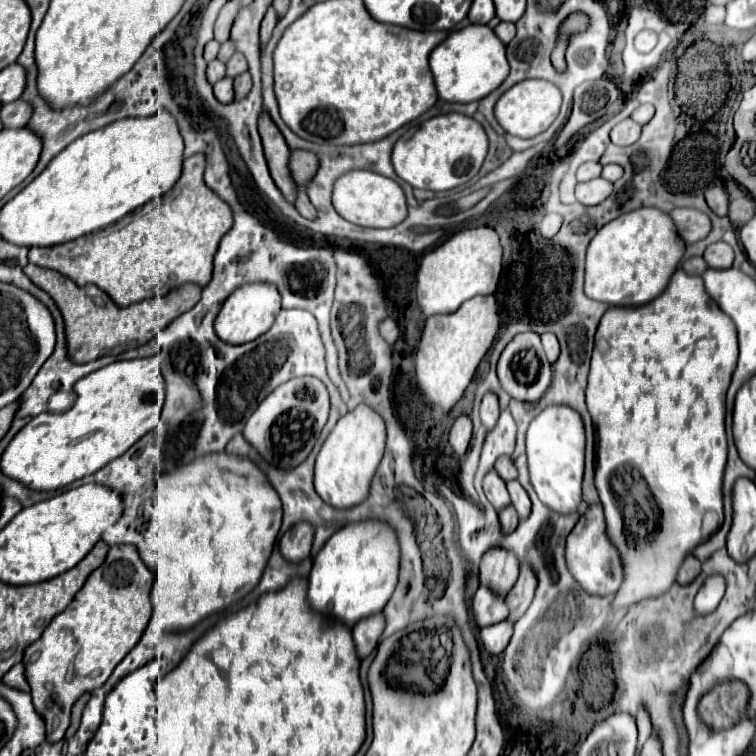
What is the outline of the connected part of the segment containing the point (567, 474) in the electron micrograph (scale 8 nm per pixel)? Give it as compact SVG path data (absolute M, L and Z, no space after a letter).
M567 405L543 409L527 431L527 459L531 483L539 499L557 513L573 513L581 503L581 481L585 467L585 429L581 415Z

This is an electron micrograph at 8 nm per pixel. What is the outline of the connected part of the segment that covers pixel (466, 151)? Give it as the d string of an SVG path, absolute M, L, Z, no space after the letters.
M447 113L437 115L429 121L423 121L415 135L409 129L393 149L393 167L395 173L407 181L411 187L417 189L431 189L431 191L449 191L467 181L471 181L487 155L489 141L483 125L473 117L463 113Z

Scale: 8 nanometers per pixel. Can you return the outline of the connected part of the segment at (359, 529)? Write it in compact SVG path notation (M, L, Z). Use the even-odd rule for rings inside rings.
M377 519L349 523L333 533L313 559L309 575L309 605L315 611L333 615L353 627L363 617L383 611L397 587L397 577L399 543L393 527Z

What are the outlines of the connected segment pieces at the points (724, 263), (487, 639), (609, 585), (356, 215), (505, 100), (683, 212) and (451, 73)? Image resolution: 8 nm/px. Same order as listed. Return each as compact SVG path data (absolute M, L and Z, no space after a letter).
M713 243L703 253L709 267L715 269L729 269L733 265L733 249L727 243Z
M501 621L499 625L491 625L491 627L481 629L481 641L483 641L487 653L491 653L491 655L503 653L505 647L509 645L511 635L513 635L511 621Z
M595 503L589 505L587 513L577 521L575 529L567 537L567 567L575 581L591 595L615 595L625 579L623 563L619 557L619 551L609 541L605 531L605 517L603 517L603 505Z
M351 171L339 177L339 183L335 183L333 189L333 205L343 219L361 227L389 229L407 217L407 201L403 189L393 179L373 171Z
M525 79L501 95L501 99L495 105L495 117L509 135L527 139L543 133L559 115L559 107L561 107L561 91L551 81Z
M673 209L671 217L685 243L697 243L711 231L711 219L699 209Z
M467 25L459 31L451 31L449 37L433 49L429 65L435 77L439 97L451 103L479 101L495 91L509 75L505 45L487 25Z

